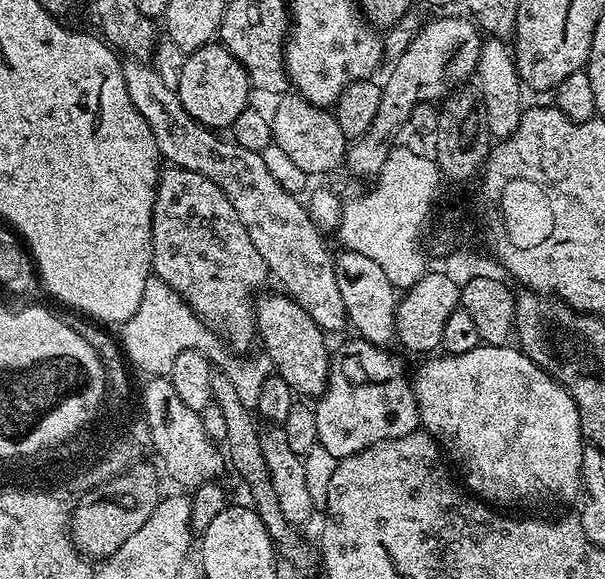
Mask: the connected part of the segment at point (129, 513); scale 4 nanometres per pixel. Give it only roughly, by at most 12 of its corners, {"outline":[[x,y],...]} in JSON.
{"outline":[[135,461],[112,478],[113,497],[71,513],[90,559],[110,557],[163,496],[159,469]]}

